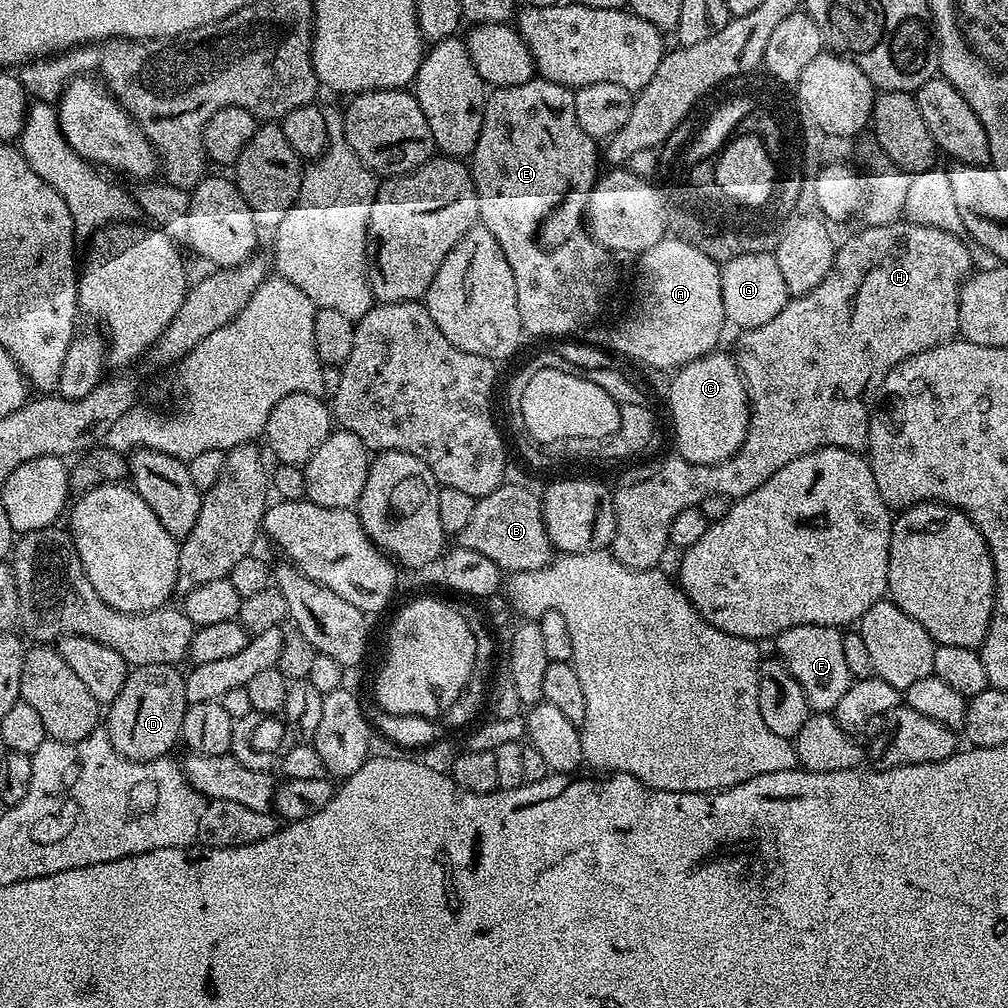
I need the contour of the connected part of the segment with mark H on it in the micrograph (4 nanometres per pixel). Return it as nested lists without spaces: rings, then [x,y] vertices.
[[[907,219],[895,220],[893,224],[883,224],[882,226],[864,226],[861,232],[856,232],[845,244],[841,243],[836,249],[836,257],[832,263],[830,274],[814,286],[805,296],[797,296],[789,299],[788,305],[782,310],[782,314],[770,318],[766,326],[749,328],[741,331],[740,341],[736,344],[734,359],[736,369],[740,371],[740,377],[744,379],[744,387],[748,389],[748,402],[750,405],[750,415],[748,418],[748,433],[742,442],[742,446],[728,460],[723,460],[720,464],[692,464],[689,460],[683,460],[679,454],[671,454],[645,480],[636,480],[633,484],[624,484],[620,489],[612,492],[612,502],[614,514],[616,515],[616,529],[614,530],[613,540],[610,551],[614,559],[634,570],[647,572],[655,569],[656,564],[664,556],[664,551],[669,551],[668,531],[670,522],[678,518],[678,514],[687,508],[699,506],[702,498],[710,498],[710,494],[722,494],[729,498],[739,498],[750,494],[750,490],[758,490],[766,478],[774,478],[782,466],[790,466],[794,458],[802,458],[819,448],[845,448],[851,452],[863,453],[868,446],[868,413],[877,399],[878,393],[884,387],[886,374],[894,370],[906,358],[914,354],[922,354],[922,350],[930,350],[934,346],[949,344],[950,341],[957,339],[960,331],[959,326],[959,296],[961,285],[969,278],[973,271],[972,252],[973,249],[967,243],[963,244],[959,235],[944,230],[938,230],[932,226],[922,226],[921,224],[910,224]]]

